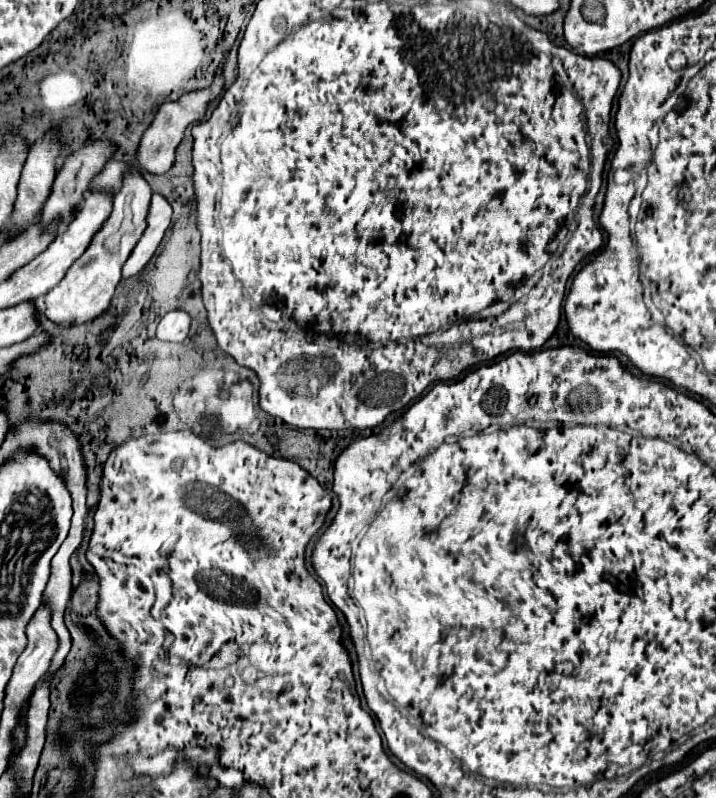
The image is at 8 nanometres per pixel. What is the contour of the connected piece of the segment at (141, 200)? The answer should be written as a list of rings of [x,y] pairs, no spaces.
[[[138,172],[126,174],[124,188],[114,198],[110,216],[94,234],[86,252],[68,268],[66,276],[44,296],[42,312],[50,322],[58,326],[80,326],[106,310],[114,294],[114,288],[122,278],[120,276],[122,264],[130,256],[134,242],[138,242],[138,238],[142,236],[142,230],[146,228],[146,210],[150,198],[152,198],[152,188],[142,178],[142,174]]]

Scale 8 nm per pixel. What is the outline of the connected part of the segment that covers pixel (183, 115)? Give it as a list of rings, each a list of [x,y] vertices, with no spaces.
[[[220,68],[216,72],[214,84],[210,88],[188,92],[188,94],[180,96],[176,102],[164,102],[160,106],[154,122],[148,126],[148,130],[144,132],[144,136],[140,140],[140,146],[138,146],[138,152],[136,152],[138,166],[132,166],[132,168],[138,170],[138,172],[150,172],[150,174],[168,172],[172,168],[172,164],[174,164],[174,152],[176,152],[176,146],[180,144],[180,140],[184,136],[186,126],[192,124],[192,122],[198,122],[202,118],[202,114],[206,112],[206,104],[210,100],[214,100],[222,92],[222,86],[224,86],[224,78],[222,78],[222,68]]]

